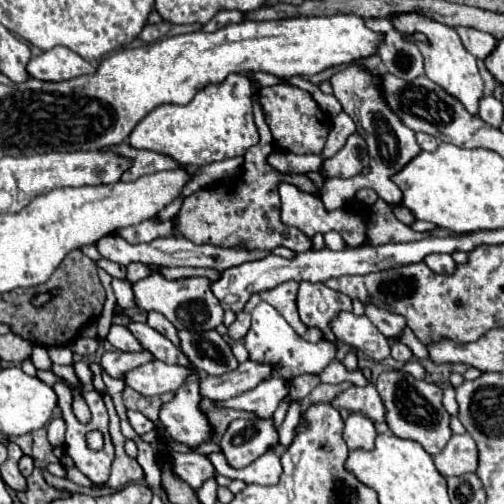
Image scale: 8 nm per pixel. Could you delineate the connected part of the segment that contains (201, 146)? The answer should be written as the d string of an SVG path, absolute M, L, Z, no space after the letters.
M229 74L215 86L205 86L195 98L185 104L161 104L151 110L131 132L129 146L151 150L175 158L181 166L207 166L217 160L243 156L259 142L259 132L253 122L253 86L245 74Z

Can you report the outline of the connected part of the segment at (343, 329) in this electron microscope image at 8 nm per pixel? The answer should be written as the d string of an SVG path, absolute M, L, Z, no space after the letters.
M341 312L337 320L331 322L331 330L335 332L339 342L347 342L357 350L365 352L373 360L389 358L391 346L387 338L377 330L377 326L367 316L355 316L353 312Z

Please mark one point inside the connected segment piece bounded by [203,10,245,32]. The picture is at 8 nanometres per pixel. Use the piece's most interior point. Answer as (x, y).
(225, 17)

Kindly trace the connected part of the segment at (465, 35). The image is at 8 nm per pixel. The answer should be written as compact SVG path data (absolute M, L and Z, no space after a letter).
M455 26L455 32L459 34L459 38L461 38L463 46L467 48L467 52L471 52L473 56L477 56L481 60L485 56L489 56L495 50L495 46L497 46L497 40L491 34L483 34L481 30Z

